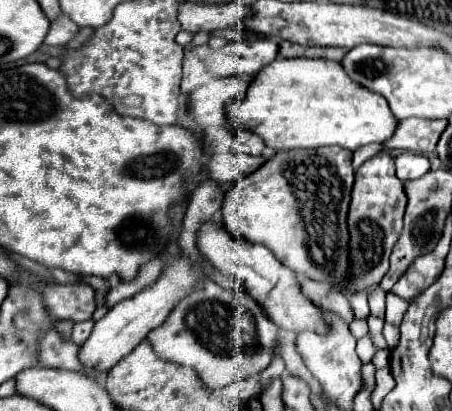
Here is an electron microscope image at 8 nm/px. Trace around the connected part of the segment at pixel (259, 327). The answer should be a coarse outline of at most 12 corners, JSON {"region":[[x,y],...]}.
{"region":[[200,283],[146,339],[208,389],[302,361],[248,293]]}

